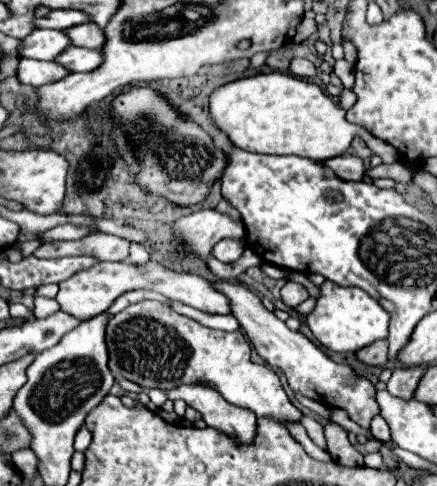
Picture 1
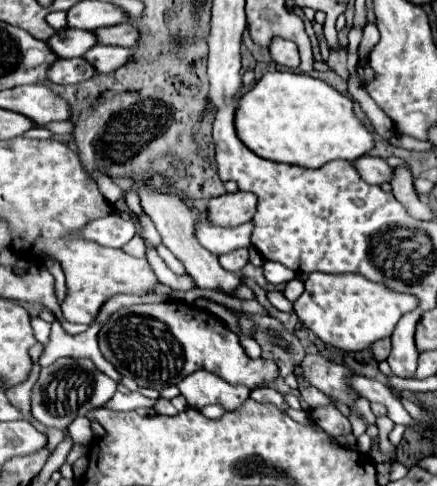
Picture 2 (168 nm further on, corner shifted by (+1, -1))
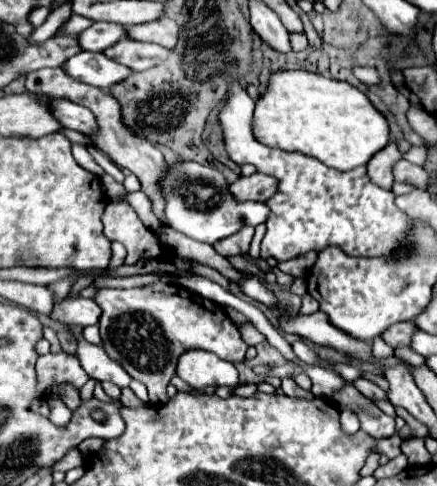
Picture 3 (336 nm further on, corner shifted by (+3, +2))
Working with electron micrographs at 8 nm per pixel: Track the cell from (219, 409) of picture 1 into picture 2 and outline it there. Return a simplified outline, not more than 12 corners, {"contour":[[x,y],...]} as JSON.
{"contour":[[207,370],[179,382],[191,408],[223,404],[235,410],[249,388]]}

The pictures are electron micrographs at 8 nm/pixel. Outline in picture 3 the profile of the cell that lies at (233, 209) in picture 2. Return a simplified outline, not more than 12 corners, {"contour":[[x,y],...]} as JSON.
{"contour":[[263,173],[229,185],[235,201],[265,201],[277,181]]}

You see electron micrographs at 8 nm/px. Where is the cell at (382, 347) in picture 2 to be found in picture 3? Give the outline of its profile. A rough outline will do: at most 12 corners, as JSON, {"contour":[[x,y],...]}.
{"contour":[[411,321],[391,325],[381,339],[397,347],[407,347],[415,325]]}

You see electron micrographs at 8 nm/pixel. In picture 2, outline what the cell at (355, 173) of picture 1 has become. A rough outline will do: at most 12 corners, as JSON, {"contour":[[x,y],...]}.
{"contour":[[363,156],[355,168],[369,184],[391,182],[393,168],[383,158]]}

